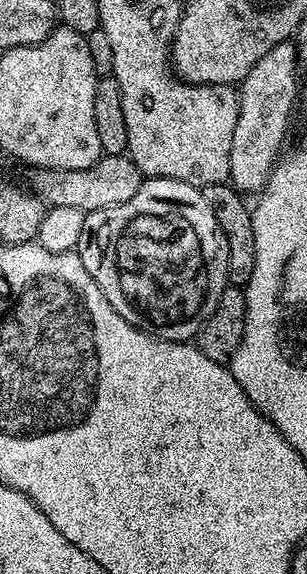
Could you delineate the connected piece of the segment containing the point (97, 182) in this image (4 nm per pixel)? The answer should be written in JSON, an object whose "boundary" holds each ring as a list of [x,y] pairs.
{"boundary":[[[102,154],[87,169],[74,171],[55,171],[51,167],[39,167],[32,172],[33,176],[27,184],[28,190],[50,208],[73,208],[86,213],[99,209],[111,209],[115,205],[123,205],[123,201],[131,201],[135,193],[139,193],[143,176],[140,169],[129,160],[128,154]]]}

